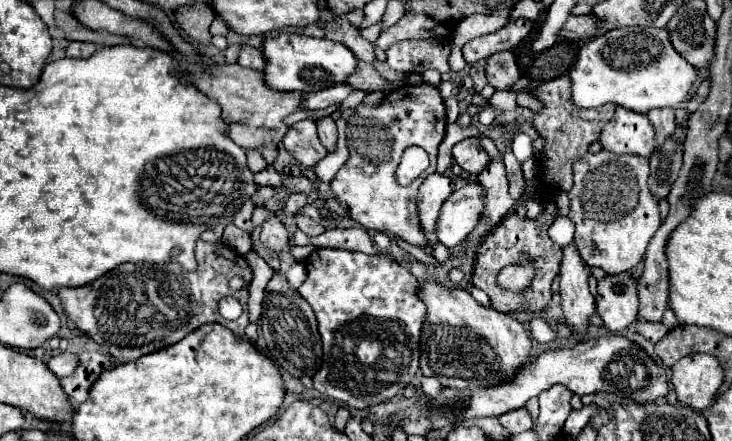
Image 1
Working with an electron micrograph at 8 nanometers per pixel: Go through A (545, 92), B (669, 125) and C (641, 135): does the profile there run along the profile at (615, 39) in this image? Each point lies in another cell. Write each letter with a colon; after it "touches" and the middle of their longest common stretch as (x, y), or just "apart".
A: touches (580, 106)
B: touches (659, 107)
C: touches (630, 109)

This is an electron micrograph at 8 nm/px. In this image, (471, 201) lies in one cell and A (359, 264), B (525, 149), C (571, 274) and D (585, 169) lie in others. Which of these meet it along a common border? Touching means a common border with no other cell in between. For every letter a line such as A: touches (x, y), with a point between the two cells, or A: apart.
A: apart
B: apart
C: apart
D: apart

